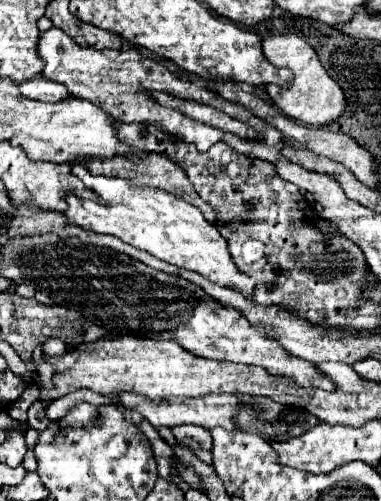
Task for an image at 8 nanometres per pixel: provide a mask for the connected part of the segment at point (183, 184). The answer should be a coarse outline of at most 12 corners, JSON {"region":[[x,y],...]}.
{"region":[[161,154],[79,160],[95,176],[169,190],[195,204],[209,222],[213,208],[187,174]]}

